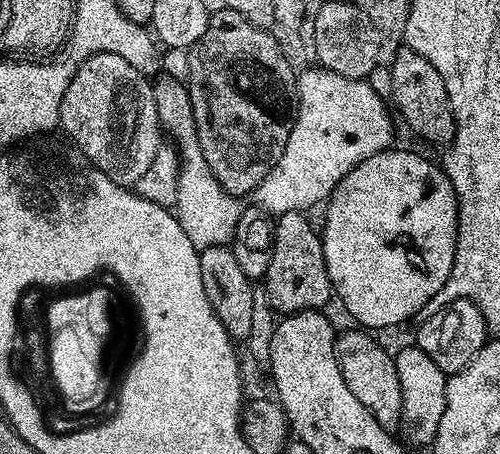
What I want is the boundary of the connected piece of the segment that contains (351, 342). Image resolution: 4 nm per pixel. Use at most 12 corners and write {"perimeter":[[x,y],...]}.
{"perimeter":[[343,330],[334,351],[348,392],[379,424],[402,420],[400,376],[373,333]]}

